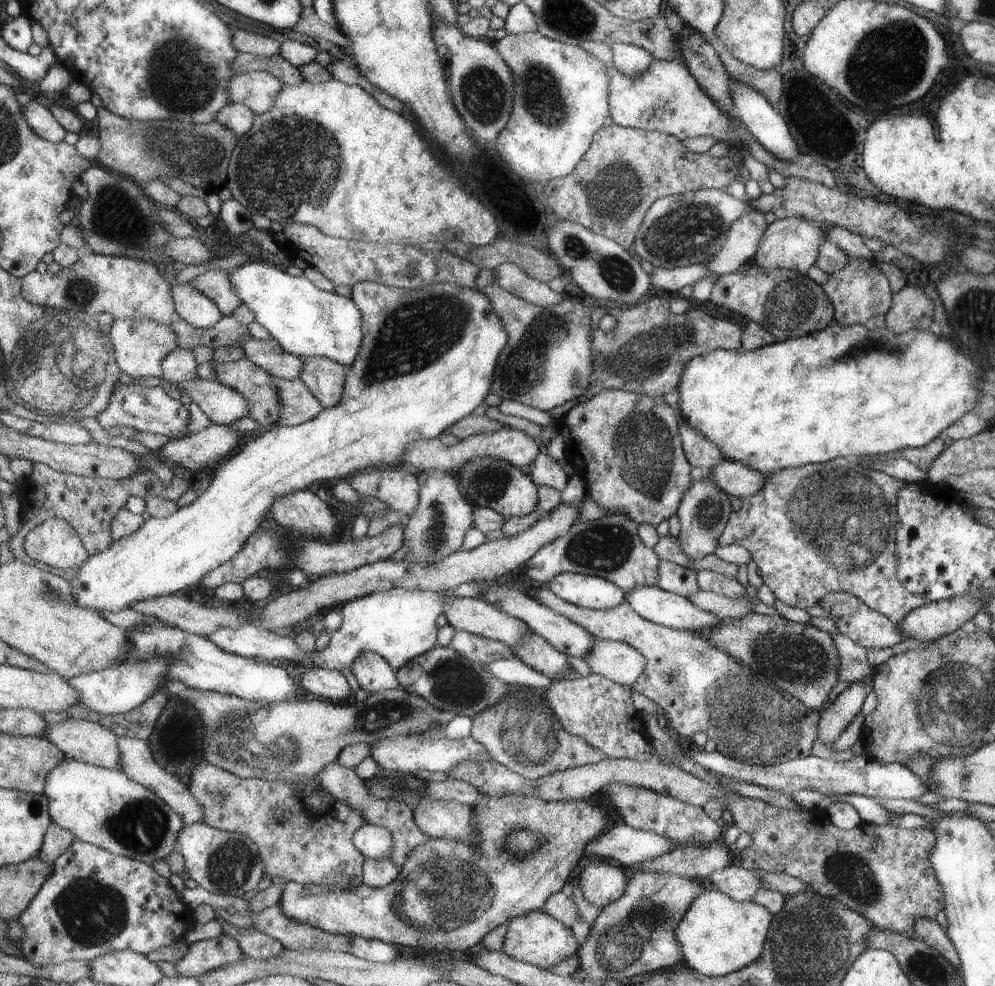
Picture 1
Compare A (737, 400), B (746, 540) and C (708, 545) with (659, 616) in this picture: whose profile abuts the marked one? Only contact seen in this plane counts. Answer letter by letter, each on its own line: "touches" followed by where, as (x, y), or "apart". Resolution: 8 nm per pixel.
A: apart
B: apart
C: apart

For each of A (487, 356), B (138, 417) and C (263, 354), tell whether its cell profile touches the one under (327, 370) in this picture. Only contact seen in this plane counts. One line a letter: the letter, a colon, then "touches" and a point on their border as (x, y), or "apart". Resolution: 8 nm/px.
A: touches (342, 393)
B: apart
C: touches (302, 367)

